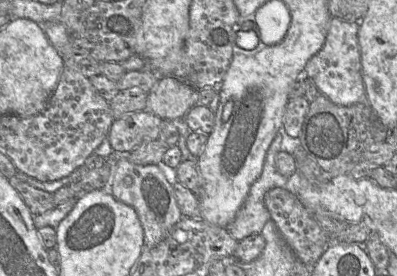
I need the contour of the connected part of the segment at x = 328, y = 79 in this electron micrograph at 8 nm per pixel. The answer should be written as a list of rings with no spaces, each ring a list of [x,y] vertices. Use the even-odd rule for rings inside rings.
[[[331,18],[324,45],[310,58],[304,69],[320,93],[340,106],[351,106],[362,99],[366,99],[358,31],[359,23],[356,21],[350,22],[340,18]]]

